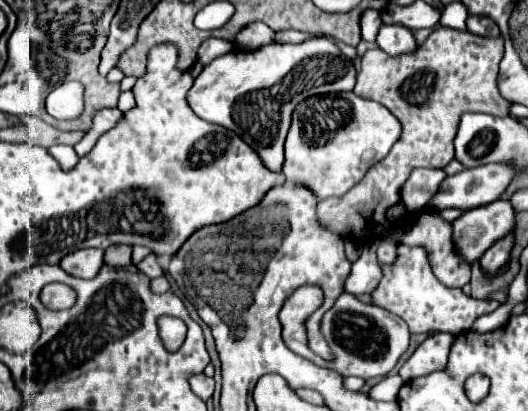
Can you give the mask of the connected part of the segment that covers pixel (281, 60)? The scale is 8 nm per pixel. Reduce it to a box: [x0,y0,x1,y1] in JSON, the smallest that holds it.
[189,35,355,173]

